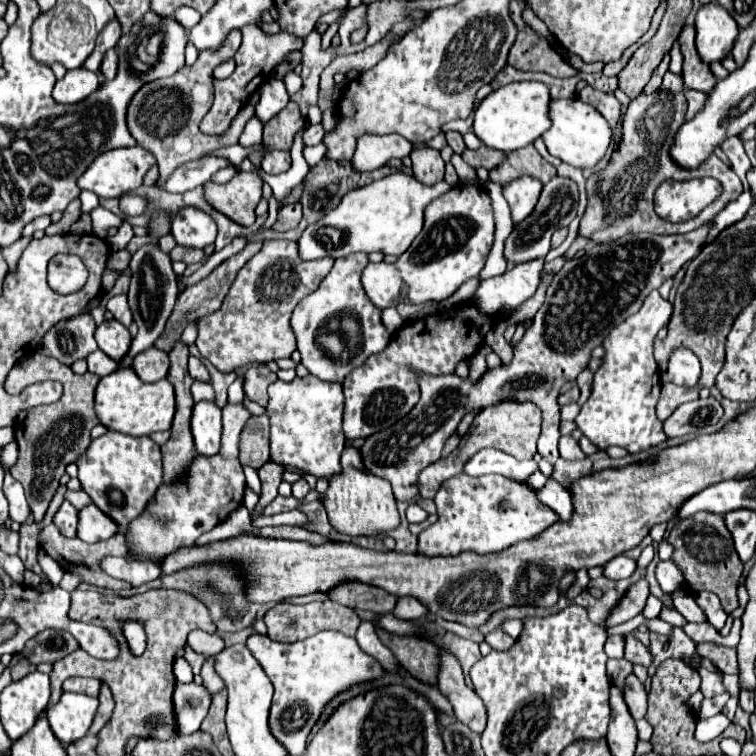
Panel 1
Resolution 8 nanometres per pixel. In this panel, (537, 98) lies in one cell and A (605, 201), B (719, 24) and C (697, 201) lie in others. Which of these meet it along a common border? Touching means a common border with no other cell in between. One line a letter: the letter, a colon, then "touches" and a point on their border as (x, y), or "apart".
A: apart
B: apart
C: apart

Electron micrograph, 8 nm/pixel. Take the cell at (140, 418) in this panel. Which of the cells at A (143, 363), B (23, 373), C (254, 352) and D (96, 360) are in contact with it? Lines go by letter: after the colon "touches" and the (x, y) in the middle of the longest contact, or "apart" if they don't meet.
A: touches (141, 379)
B: touches (94, 401)
C: apart
D: touches (110, 373)

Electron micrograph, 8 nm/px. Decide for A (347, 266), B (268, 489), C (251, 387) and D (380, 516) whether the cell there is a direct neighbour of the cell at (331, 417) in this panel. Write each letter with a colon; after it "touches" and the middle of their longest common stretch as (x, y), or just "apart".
A: touches (325, 379)
B: touches (277, 462)
C: touches (268, 391)
D: touches (340, 464)

